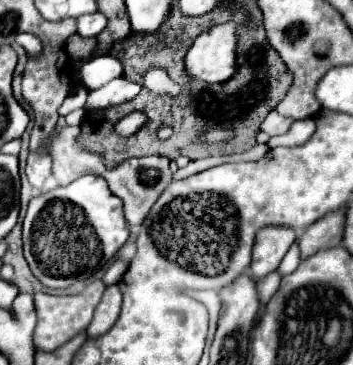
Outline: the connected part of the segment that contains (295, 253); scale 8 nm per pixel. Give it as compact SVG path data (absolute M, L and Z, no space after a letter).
M294 243L294 245L288 249L288 253L284 255L284 259L282 259L280 267L278 267L280 275L292 273L292 271L298 267L298 263L300 263L300 249L298 249L298 243Z

